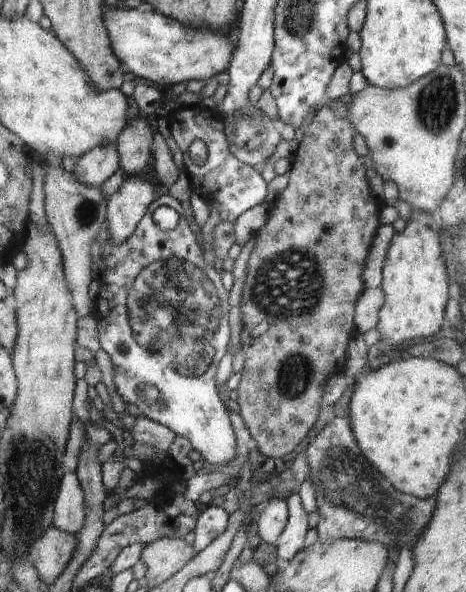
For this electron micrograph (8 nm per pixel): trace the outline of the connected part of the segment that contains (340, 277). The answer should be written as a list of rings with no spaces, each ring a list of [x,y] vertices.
[[[346,93],[340,99],[334,101],[326,100],[321,107],[318,108],[316,116],[312,123],[305,128],[305,133],[298,145],[298,149],[292,155],[292,165],[290,170],[290,182],[286,185],[284,193],[276,199],[276,203],[272,203],[266,212],[266,224],[256,232],[256,245],[250,253],[250,259],[246,263],[246,279],[244,279],[244,287],[242,287],[242,303],[240,303],[240,313],[242,313],[242,332],[240,333],[241,352],[244,353],[244,368],[240,376],[238,385],[238,405],[240,406],[240,417],[244,421],[246,430],[249,435],[258,442],[257,449],[261,454],[269,458],[284,457],[286,453],[294,451],[296,445],[308,435],[310,427],[316,423],[318,417],[318,409],[320,409],[320,397],[322,397],[323,388],[328,379],[334,376],[342,376],[344,367],[348,363],[348,348],[350,347],[350,337],[354,333],[354,305],[359,302],[360,293],[364,289],[364,281],[362,281],[362,271],[364,271],[364,263],[368,258],[366,247],[372,245],[374,233],[378,229],[378,207],[376,207],[376,199],[370,195],[370,187],[366,181],[366,173],[364,173],[364,165],[362,159],[356,155],[352,141],[356,130],[352,129],[350,123],[350,103],[352,103],[351,93]]]

